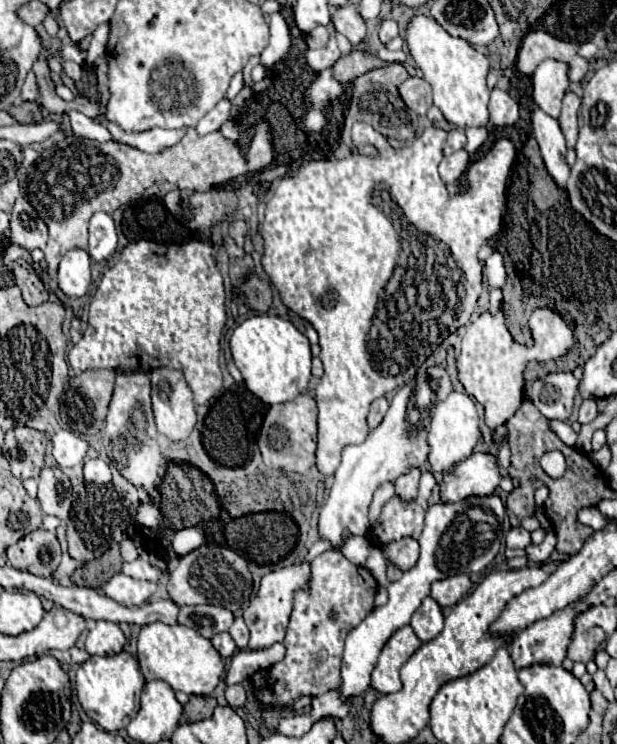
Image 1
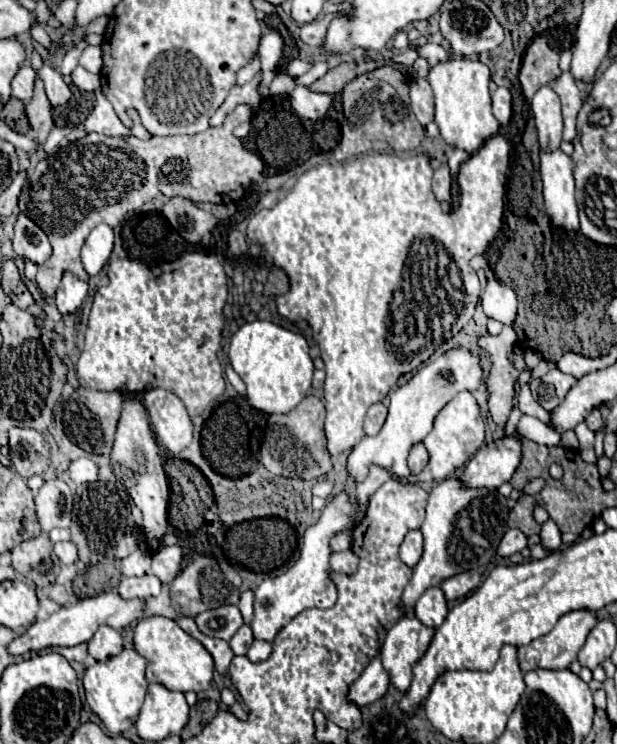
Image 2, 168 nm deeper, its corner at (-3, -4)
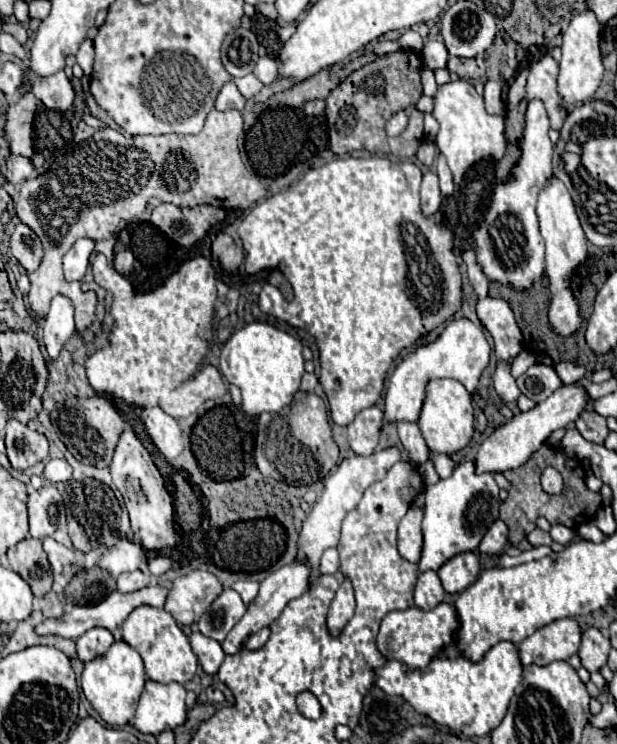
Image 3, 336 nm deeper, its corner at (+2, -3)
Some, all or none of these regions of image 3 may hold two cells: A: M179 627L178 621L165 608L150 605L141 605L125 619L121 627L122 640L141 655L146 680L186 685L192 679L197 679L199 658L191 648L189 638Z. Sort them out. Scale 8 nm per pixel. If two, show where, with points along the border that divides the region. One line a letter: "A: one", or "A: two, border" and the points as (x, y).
A: one

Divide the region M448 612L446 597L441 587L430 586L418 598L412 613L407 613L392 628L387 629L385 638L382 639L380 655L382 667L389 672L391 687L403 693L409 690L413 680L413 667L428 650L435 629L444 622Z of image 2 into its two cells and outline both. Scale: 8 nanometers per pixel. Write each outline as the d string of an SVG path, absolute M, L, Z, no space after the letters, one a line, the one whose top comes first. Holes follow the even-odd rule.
M430 586L416 601L412 614L416 615L422 624L436 629L444 622L448 612L446 597L441 587Z
M407 613L392 628L387 629L385 638L382 639L380 655L382 667L389 672L391 687L403 693L409 690L413 680L413 667L428 650L435 632L434 628L422 624L412 613Z

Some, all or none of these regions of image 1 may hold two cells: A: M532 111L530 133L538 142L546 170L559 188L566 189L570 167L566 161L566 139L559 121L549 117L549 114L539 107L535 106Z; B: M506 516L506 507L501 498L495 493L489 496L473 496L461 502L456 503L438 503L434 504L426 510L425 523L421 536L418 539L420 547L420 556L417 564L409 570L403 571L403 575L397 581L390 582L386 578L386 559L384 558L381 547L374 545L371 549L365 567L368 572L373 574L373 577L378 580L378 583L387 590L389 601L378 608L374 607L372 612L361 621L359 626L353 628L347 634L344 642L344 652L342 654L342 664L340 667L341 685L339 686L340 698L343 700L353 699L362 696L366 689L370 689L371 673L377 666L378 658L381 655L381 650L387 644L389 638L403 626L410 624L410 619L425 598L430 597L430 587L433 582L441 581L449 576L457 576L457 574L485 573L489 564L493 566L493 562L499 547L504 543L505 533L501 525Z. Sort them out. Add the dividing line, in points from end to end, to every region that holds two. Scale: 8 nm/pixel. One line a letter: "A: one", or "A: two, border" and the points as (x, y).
A: one
B: one

